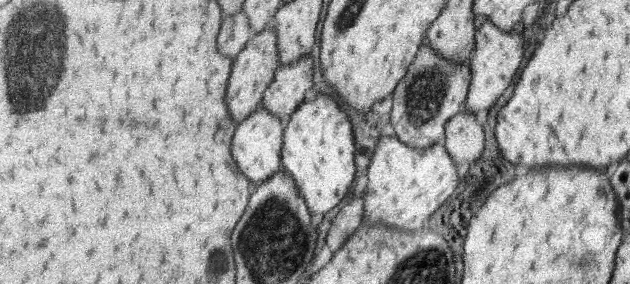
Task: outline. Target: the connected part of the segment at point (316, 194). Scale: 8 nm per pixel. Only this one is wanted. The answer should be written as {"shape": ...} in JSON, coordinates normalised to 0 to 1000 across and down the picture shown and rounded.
{"shape":[[[522,331],[494,335],[475,384],[454,426],[448,532],[449,595],[459,606],[470,641],[478,690],[484,697],[487,725],[500,754],[519,754],[532,725],[554,690],[554,662],[560,655],[560,634],[567,623],[567,514],[563,514],[563,461],[554,401],[532,359]]]}

